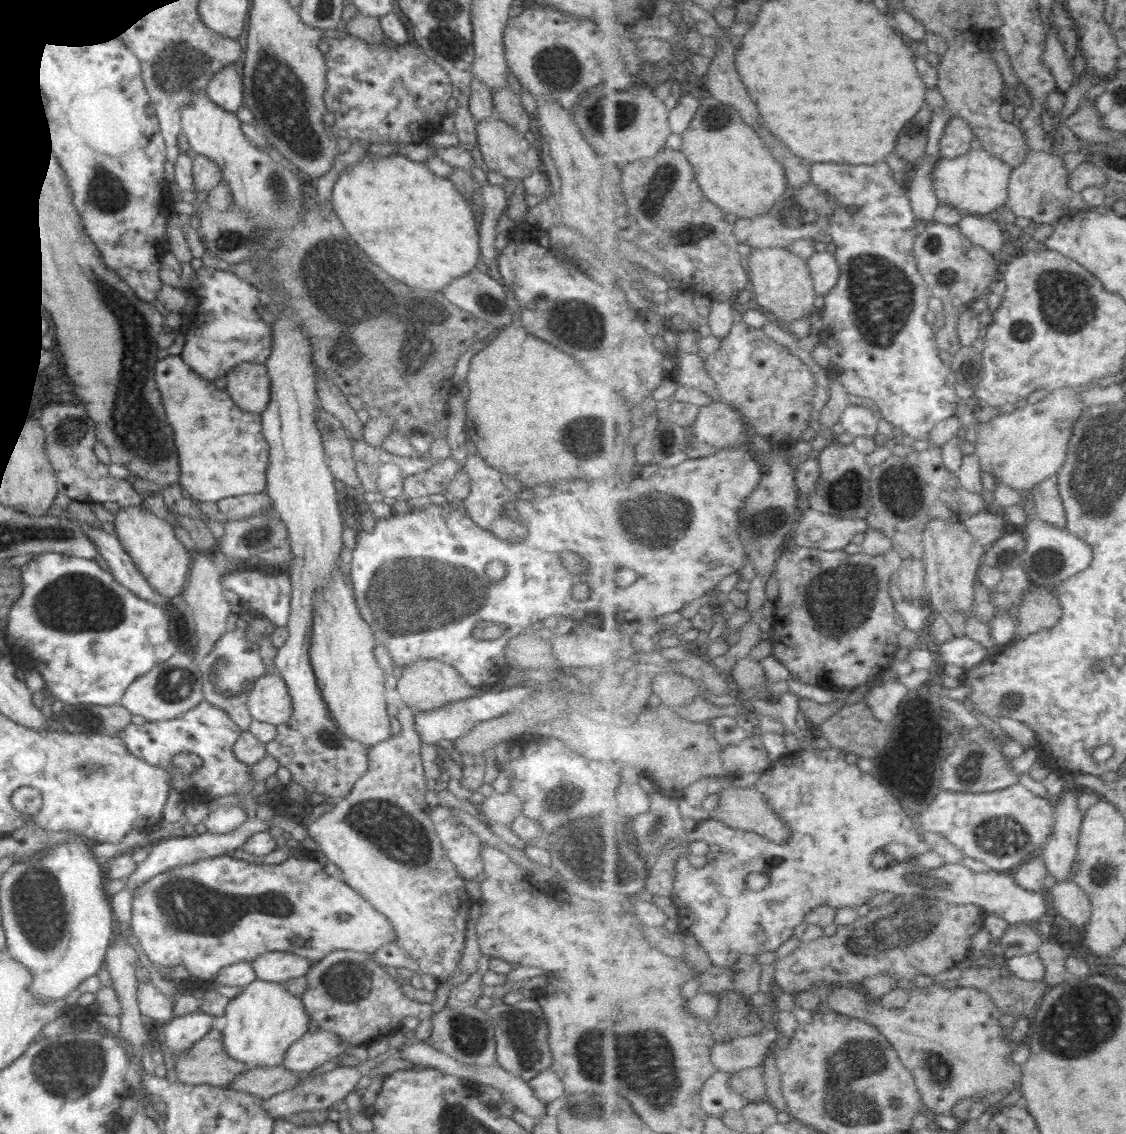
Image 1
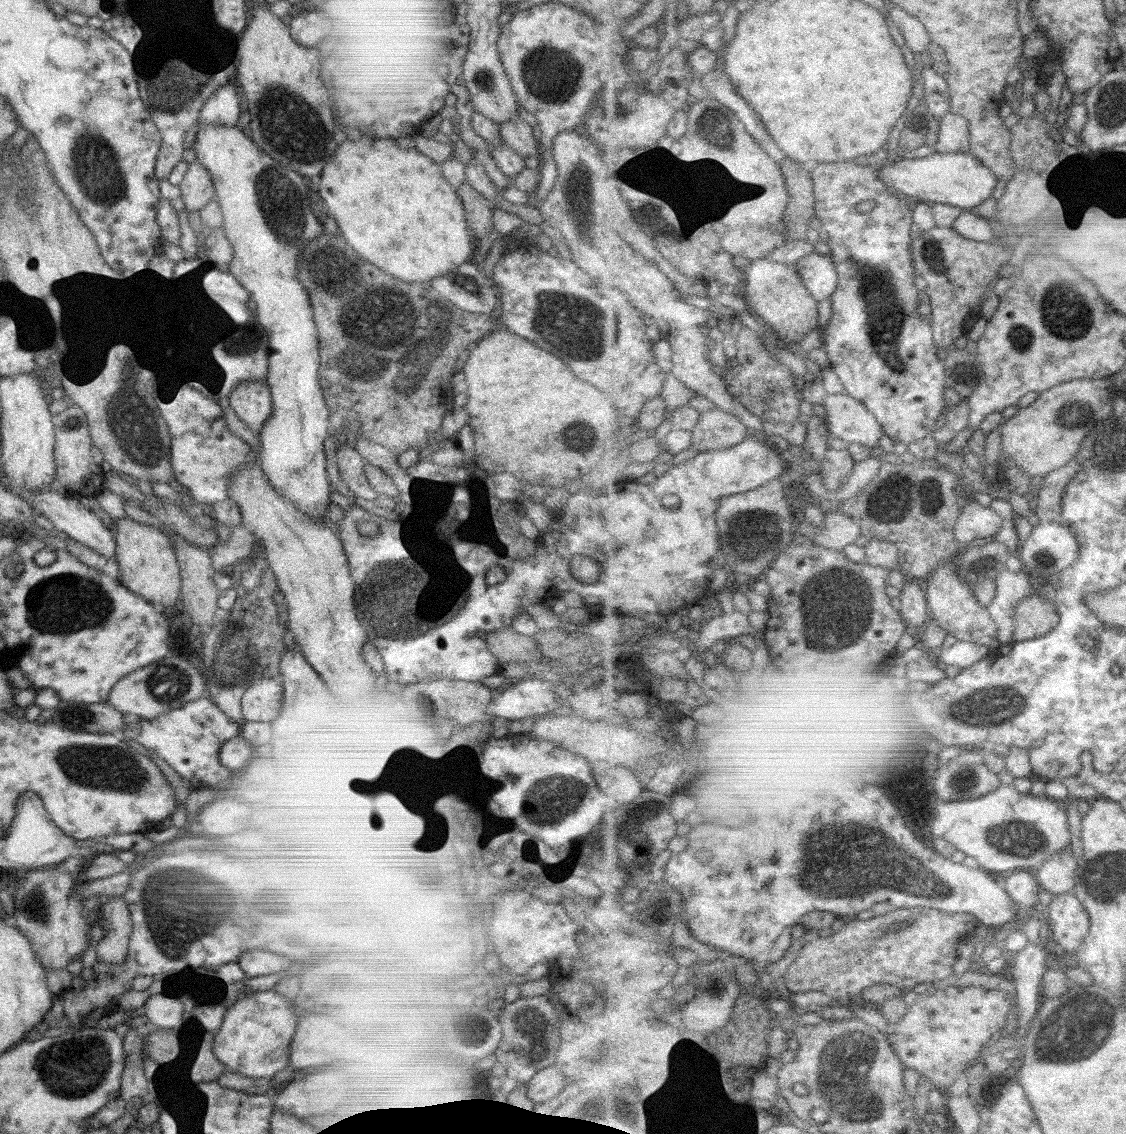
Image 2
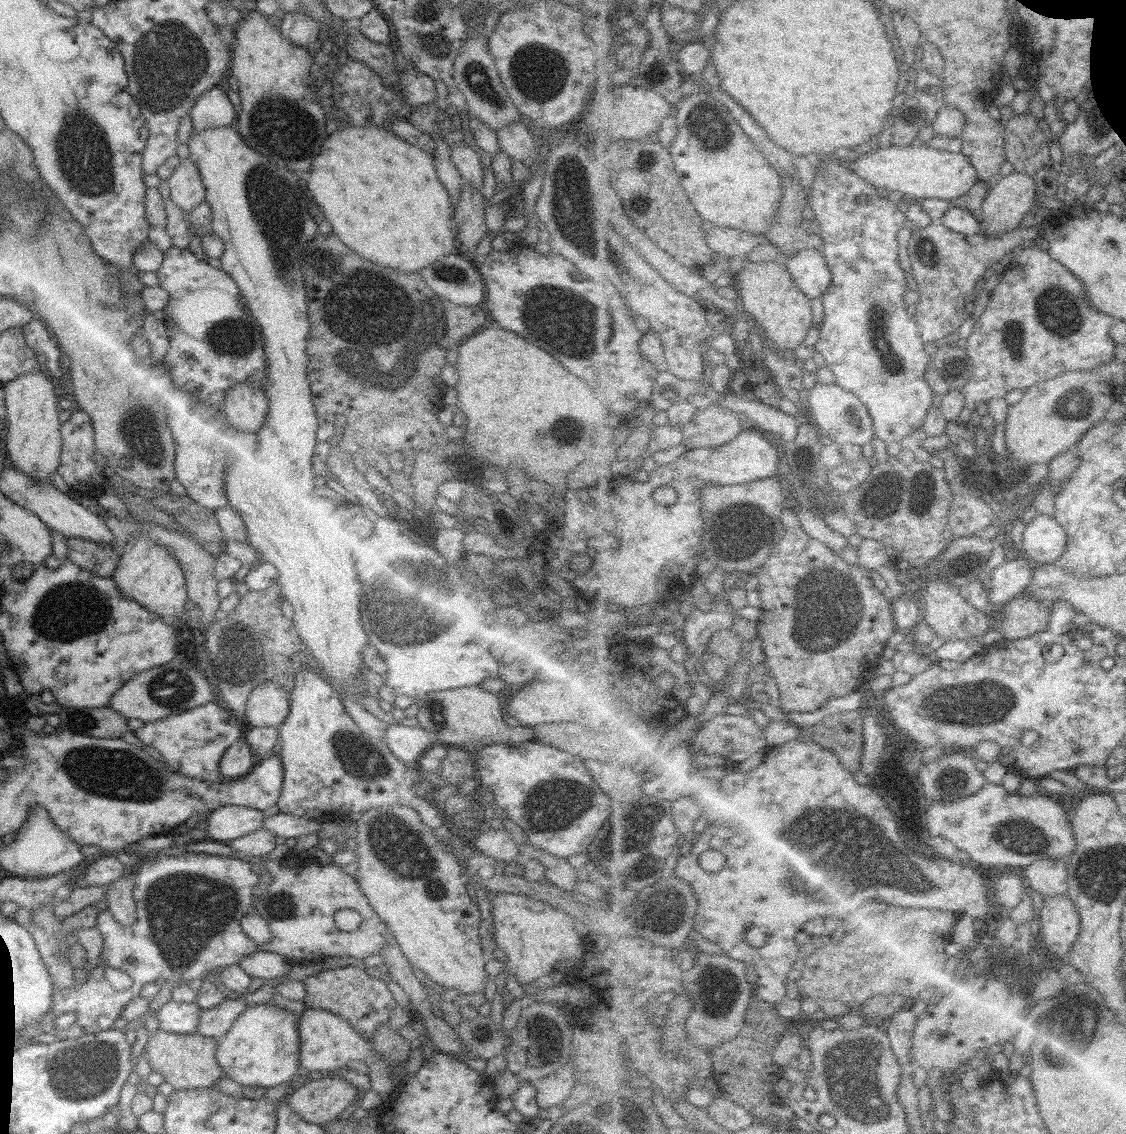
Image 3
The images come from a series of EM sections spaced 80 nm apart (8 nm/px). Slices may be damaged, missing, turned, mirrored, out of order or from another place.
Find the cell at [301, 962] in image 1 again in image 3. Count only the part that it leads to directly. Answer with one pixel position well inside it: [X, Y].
[268, 966]

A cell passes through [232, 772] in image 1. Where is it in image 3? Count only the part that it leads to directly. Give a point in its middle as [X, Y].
[192, 744]

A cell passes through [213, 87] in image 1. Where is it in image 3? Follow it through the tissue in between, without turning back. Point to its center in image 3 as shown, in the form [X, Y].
[212, 109]

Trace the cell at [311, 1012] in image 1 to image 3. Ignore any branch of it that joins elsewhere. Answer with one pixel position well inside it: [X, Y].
[364, 1003]

